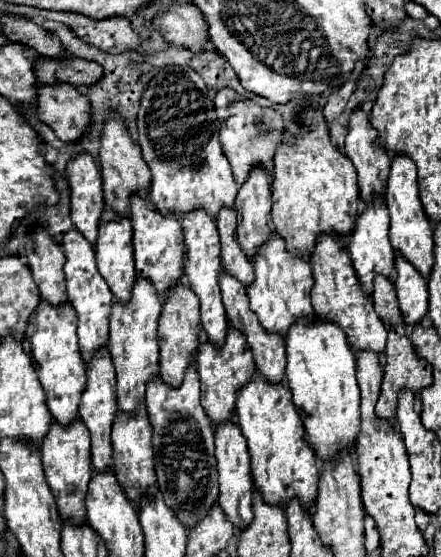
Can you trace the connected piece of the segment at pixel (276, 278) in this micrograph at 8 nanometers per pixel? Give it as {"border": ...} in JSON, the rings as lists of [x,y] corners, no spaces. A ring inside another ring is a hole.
{"border":[[[272,231],[268,241],[260,245],[256,255],[252,257],[254,265],[254,281],[248,285],[250,309],[258,315],[264,329],[286,335],[288,325],[292,325],[298,317],[312,317],[314,309],[310,305],[310,289],[312,289],[312,269],[310,263],[286,249],[286,241]]]}

